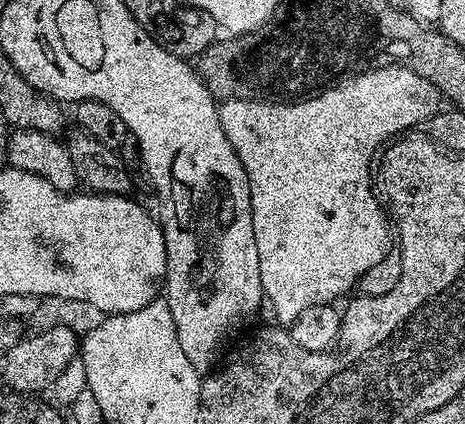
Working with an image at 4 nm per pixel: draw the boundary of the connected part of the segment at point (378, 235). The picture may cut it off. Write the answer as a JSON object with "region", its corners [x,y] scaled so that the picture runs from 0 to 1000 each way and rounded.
{"region":[[[849,151],[837,156],[837,189],[822,189],[809,175],[787,182],[783,198],[753,198],[761,193],[742,189],[723,203],[712,203],[708,212],[688,215],[673,231],[660,231],[656,241],[501,245],[497,238],[482,236],[471,243],[477,311],[486,311],[486,330],[495,330],[495,340],[503,349],[512,377],[520,377],[520,396],[529,396],[529,415],[538,425],[538,472],[546,509],[546,575],[555,575],[555,642],[563,651],[563,679],[574,719],[585,719],[585,731],[594,738],[596,755],[602,757],[596,762],[626,764],[641,745],[649,745],[649,736],[658,736],[658,726],[720,715],[725,710],[720,703],[735,700],[755,675],[759,682],[772,667],[778,649],[796,642],[796,632],[804,632],[804,623],[813,623],[813,613],[822,613],[839,594],[839,580],[834,580],[839,524],[830,512],[830,495],[819,469],[802,448],[802,422],[796,417],[794,392],[828,337],[901,300],[918,288],[925,274],[940,269],[951,250],[951,224],[944,212],[933,208],[933,198],[925,198],[925,189],[895,175],[880,156]]]}

